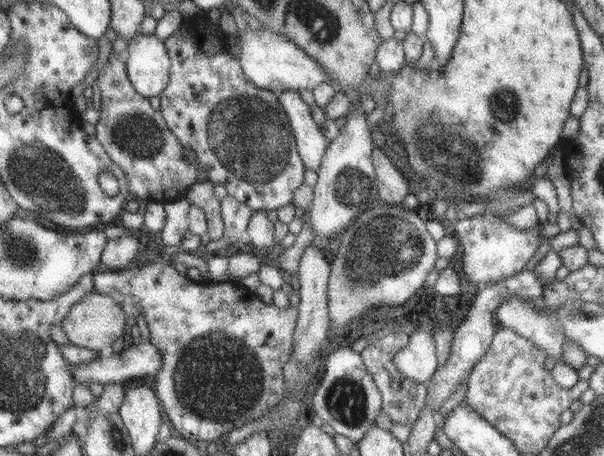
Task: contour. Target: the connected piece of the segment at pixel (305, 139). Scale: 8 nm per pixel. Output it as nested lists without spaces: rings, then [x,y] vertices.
[[[287,90],[281,94],[280,100],[290,117],[293,133],[298,137],[299,153],[307,170],[317,173],[325,152],[330,150],[330,142],[313,120],[312,109],[301,99],[299,91]]]

